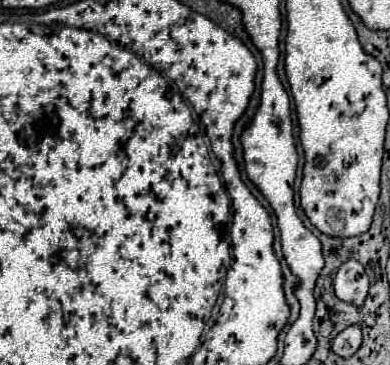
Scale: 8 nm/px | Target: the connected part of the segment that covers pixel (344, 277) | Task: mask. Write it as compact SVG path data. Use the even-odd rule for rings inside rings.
M353 258L347 260L345 264L341 264L341 268L337 270L333 288L335 288L337 298L361 306L361 302L363 302L361 290L365 290L365 296L367 296L367 274L365 274L363 264Z

